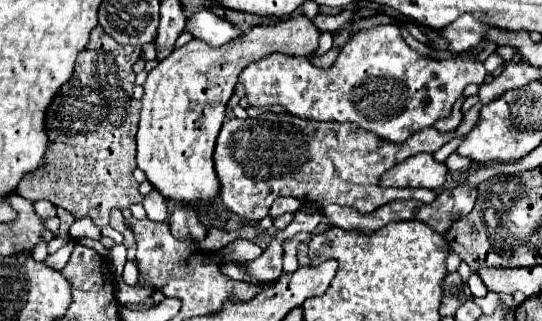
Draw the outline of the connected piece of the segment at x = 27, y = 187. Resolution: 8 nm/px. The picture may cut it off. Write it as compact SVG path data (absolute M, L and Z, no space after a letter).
M97 28L85 50L79 52L75 62L75 72L71 80L65 84L65 98L57 96L53 98L51 106L45 114L45 128L49 146L45 152L45 162L35 170L27 172L23 180L17 186L17 194L27 200L39 200L45 198L53 202L55 206L61 206L69 210L75 218L91 218L97 226L109 226L111 210L119 208L125 210L131 204L137 204L143 200L143 194L139 192L139 184L133 178L135 170L135 134L139 124L139 112L141 102L133 98L133 86L135 86L135 72L133 64L141 58L143 48L141 46L121 46L115 40L111 40L109 34L101 34L101 28Z

